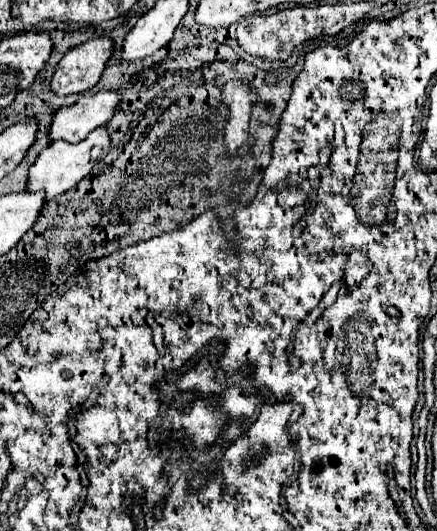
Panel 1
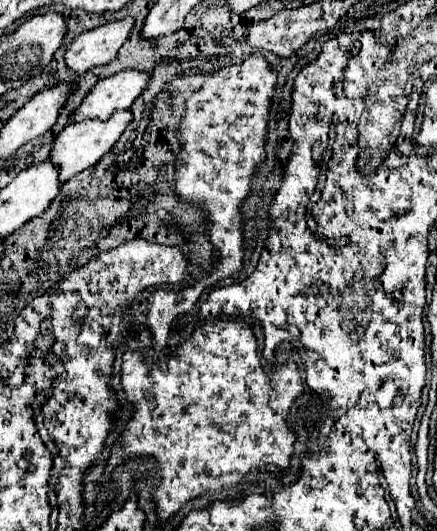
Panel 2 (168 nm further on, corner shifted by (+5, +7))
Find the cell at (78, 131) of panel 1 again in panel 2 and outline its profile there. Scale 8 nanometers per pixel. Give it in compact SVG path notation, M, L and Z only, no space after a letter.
M129 69L97 81L83 105L73 113L73 121L107 119L113 109L129 109L133 101L147 89L149 73Z

